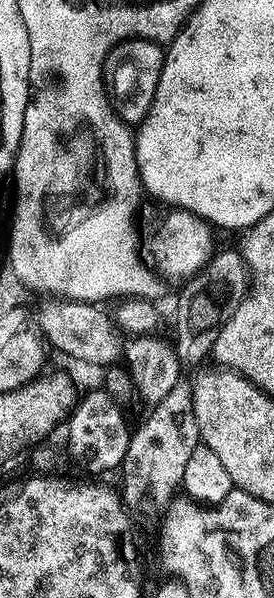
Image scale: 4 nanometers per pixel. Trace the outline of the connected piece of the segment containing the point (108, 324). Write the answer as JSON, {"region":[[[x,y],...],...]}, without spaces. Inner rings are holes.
{"region":[[[51,299],[48,302],[37,313],[37,323],[44,333],[46,344],[52,350],[60,349],[65,356],[72,357],[75,361],[84,361],[87,365],[103,365],[102,367],[114,366],[124,356],[124,338],[112,314],[103,310],[106,308],[89,301]]]}

